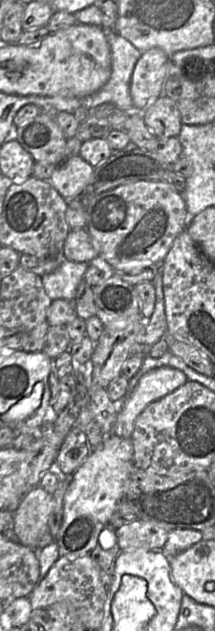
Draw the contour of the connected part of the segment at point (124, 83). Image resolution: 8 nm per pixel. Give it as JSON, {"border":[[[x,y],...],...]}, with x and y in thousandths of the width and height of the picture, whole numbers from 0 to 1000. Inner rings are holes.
{"border":[[[526,46],[479,48],[516,78],[516,120],[451,146],[395,154],[340,155],[367,157],[377,170],[391,171],[521,163],[544,174],[619,177],[628,170],[605,149],[605,130],[660,82]]]}

